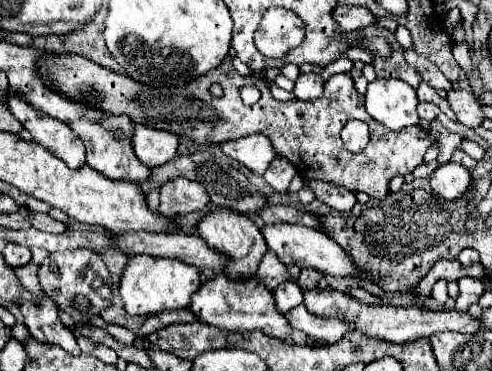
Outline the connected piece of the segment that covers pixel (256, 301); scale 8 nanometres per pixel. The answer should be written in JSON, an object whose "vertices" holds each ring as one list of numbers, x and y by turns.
{"vertices":[[216,275,216,279,208,281,200,287,200,293,192,297,190,311,204,323,210,323,220,329,258,329,270,337,282,337,300,345,322,345,318,339,304,335,300,329,294,329,284,313,276,309,276,301,272,291,268,291,260,281,224,281,224,277]]}

